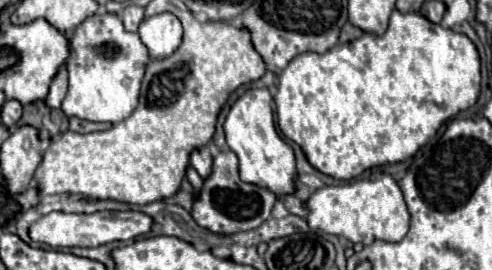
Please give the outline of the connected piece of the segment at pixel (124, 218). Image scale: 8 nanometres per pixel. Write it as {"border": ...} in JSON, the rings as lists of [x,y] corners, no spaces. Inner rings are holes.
{"border":[[[126,210],[126,212],[96,212],[96,214],[64,214],[64,212],[50,212],[30,224],[28,234],[32,242],[42,242],[52,248],[72,248],[72,246],[86,246],[96,248],[102,244],[110,244],[114,240],[130,240],[138,238],[152,228],[152,218],[142,212]]]}

